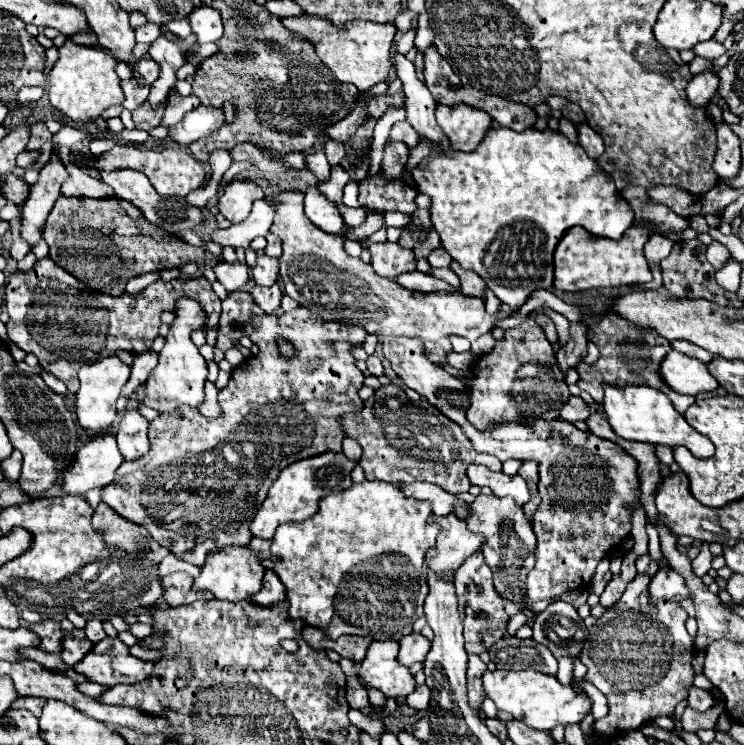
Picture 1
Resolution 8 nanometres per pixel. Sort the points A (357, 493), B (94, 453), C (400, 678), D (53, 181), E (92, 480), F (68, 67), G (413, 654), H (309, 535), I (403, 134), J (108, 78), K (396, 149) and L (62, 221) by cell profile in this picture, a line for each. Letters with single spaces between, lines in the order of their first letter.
A H
B E
C
D
F J
G
I
K
L

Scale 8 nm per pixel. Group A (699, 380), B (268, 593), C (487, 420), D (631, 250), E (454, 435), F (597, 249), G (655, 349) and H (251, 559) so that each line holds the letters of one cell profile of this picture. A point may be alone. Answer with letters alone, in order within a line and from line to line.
A
B
C
D F
E
G
H

